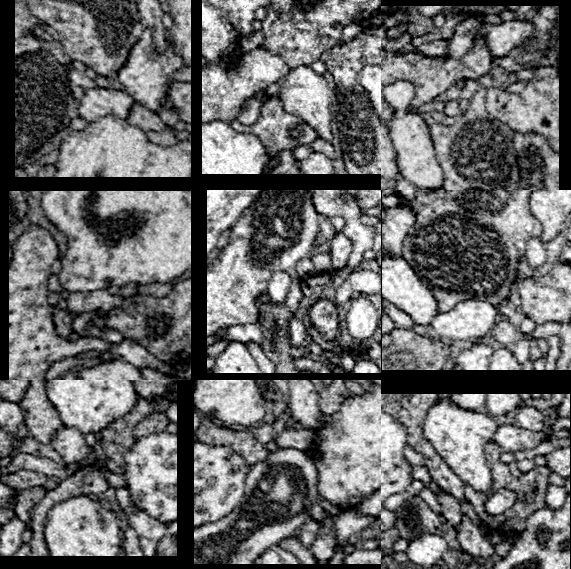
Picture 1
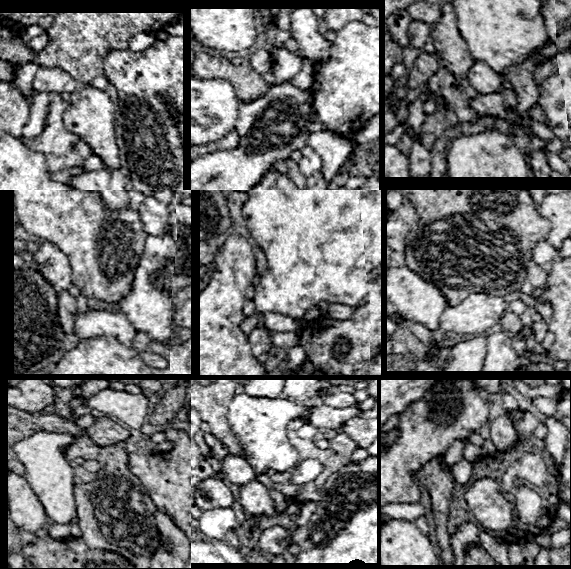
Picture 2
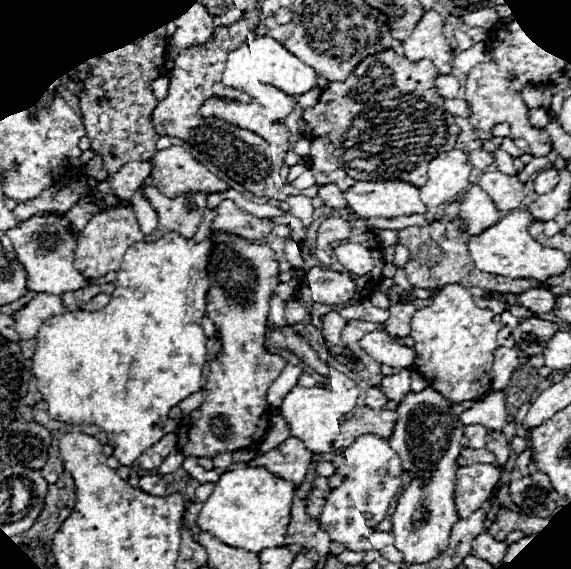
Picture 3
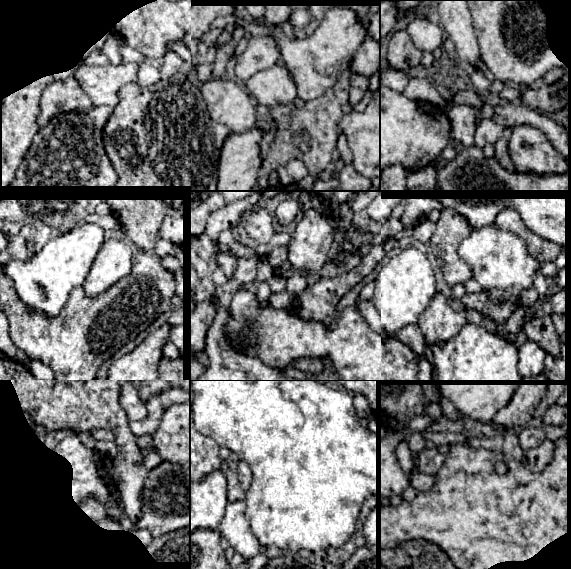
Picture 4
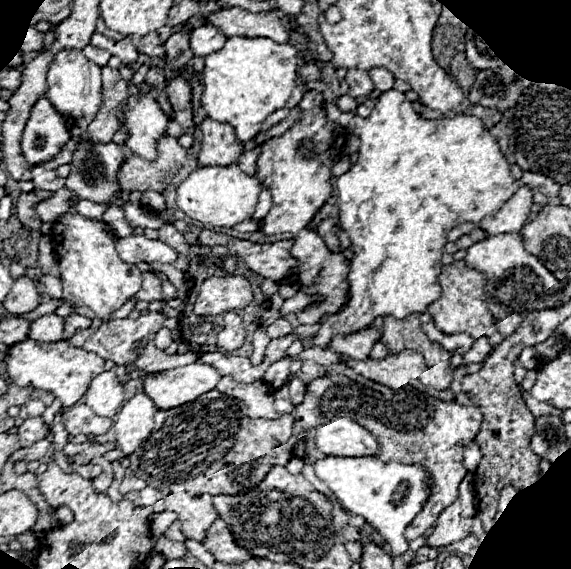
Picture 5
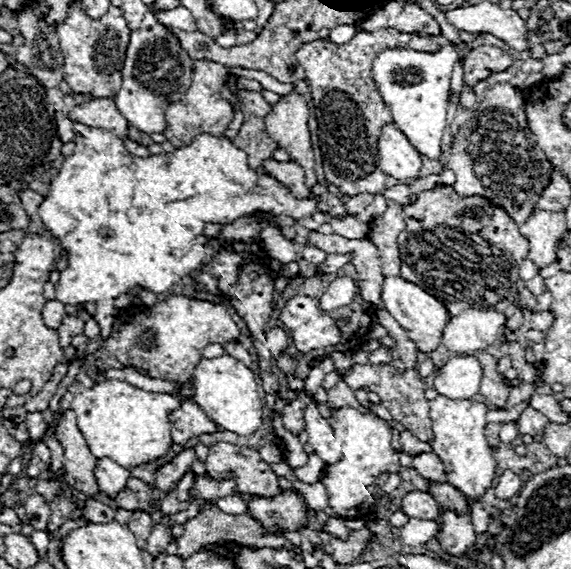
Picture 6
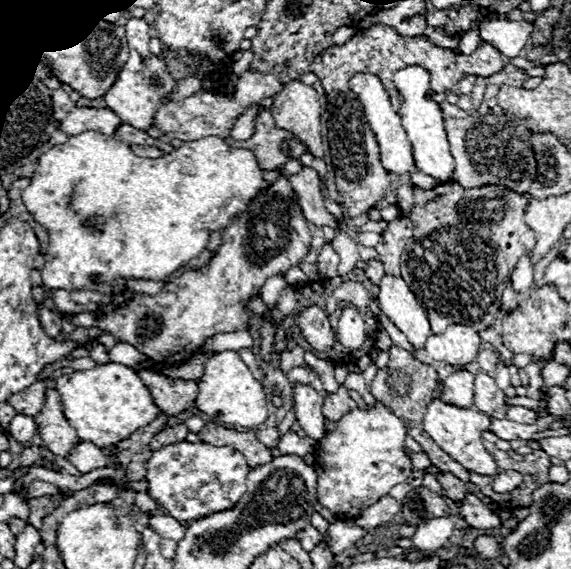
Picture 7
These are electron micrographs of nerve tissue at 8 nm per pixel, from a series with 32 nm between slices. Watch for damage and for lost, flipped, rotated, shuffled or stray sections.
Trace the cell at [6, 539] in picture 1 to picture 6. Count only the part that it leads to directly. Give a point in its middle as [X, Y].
[40, 538]

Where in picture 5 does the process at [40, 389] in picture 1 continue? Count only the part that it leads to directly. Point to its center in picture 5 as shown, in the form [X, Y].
[234, 21]

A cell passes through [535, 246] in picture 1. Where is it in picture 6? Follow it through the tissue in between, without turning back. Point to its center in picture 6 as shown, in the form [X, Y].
[528, 271]

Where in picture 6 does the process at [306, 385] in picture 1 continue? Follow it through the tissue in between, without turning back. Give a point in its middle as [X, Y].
[329, 445]

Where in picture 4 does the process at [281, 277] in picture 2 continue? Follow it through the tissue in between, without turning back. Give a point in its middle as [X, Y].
[310, 475]

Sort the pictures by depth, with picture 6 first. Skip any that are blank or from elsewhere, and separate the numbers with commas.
6, 5, 4, 2, 3, 7, 1

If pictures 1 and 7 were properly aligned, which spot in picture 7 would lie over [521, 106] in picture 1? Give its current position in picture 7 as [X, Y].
[532, 102]

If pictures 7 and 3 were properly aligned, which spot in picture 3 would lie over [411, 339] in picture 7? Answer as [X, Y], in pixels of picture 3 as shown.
[406, 212]

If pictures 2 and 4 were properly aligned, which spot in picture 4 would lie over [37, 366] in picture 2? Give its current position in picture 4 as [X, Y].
[310, 566]

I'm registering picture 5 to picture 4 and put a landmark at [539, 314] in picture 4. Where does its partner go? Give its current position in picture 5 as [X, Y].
[167, 54]

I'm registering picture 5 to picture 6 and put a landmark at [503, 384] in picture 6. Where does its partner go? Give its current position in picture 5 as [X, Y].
[75, 428]

